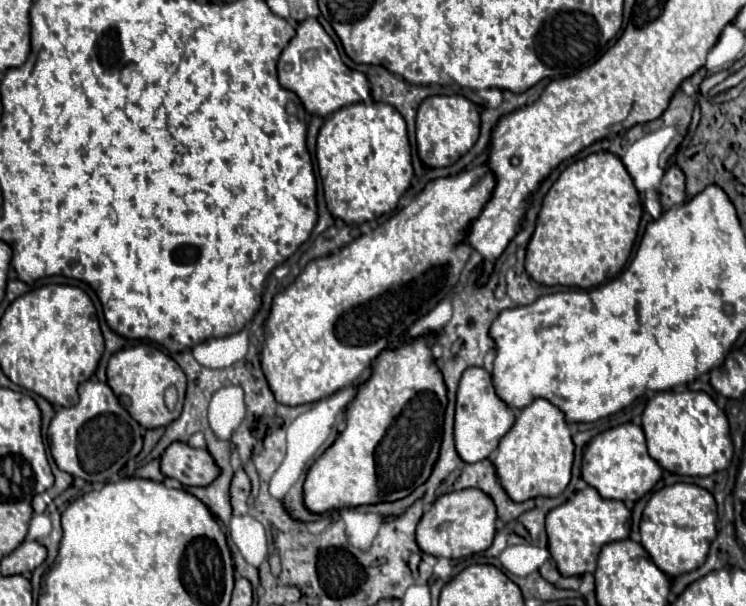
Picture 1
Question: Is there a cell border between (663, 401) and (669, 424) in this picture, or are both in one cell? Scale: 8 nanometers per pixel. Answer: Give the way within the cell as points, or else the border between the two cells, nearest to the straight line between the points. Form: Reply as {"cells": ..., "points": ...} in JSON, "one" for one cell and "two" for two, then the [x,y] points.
{"cells":"one","points":[[671,412]]}

